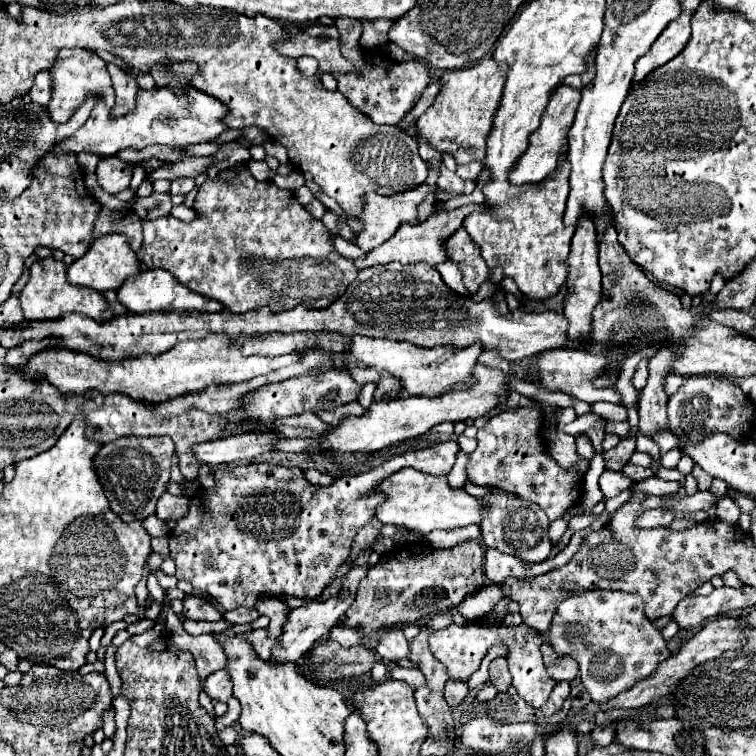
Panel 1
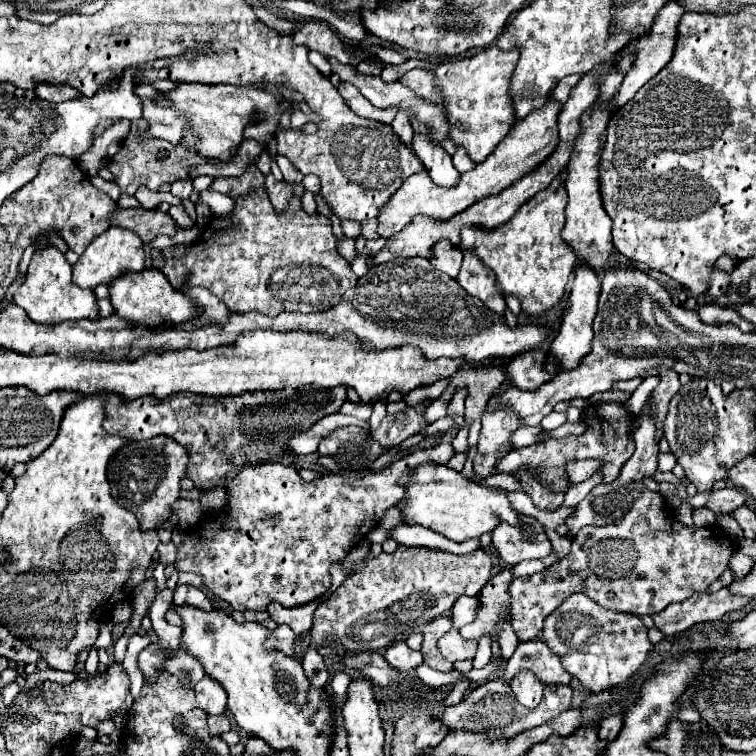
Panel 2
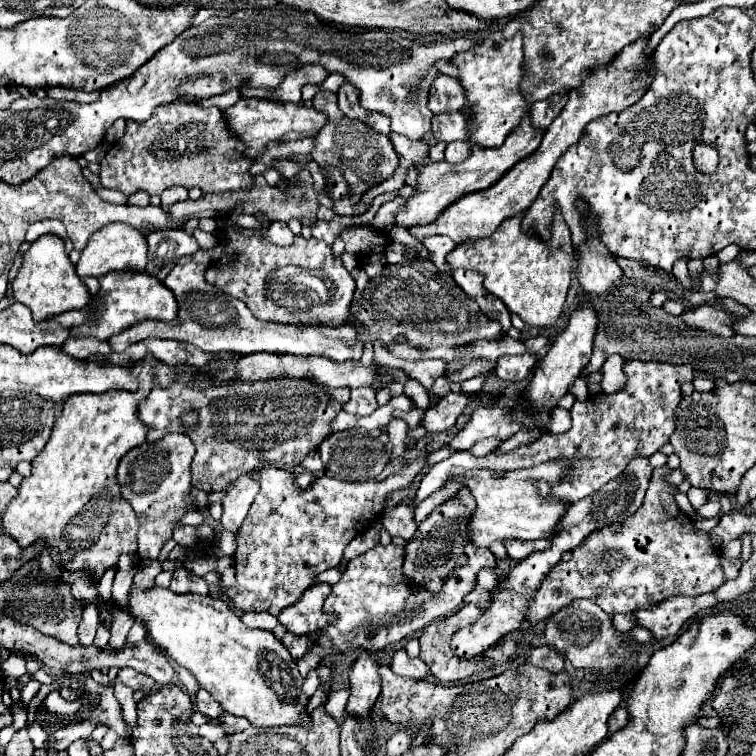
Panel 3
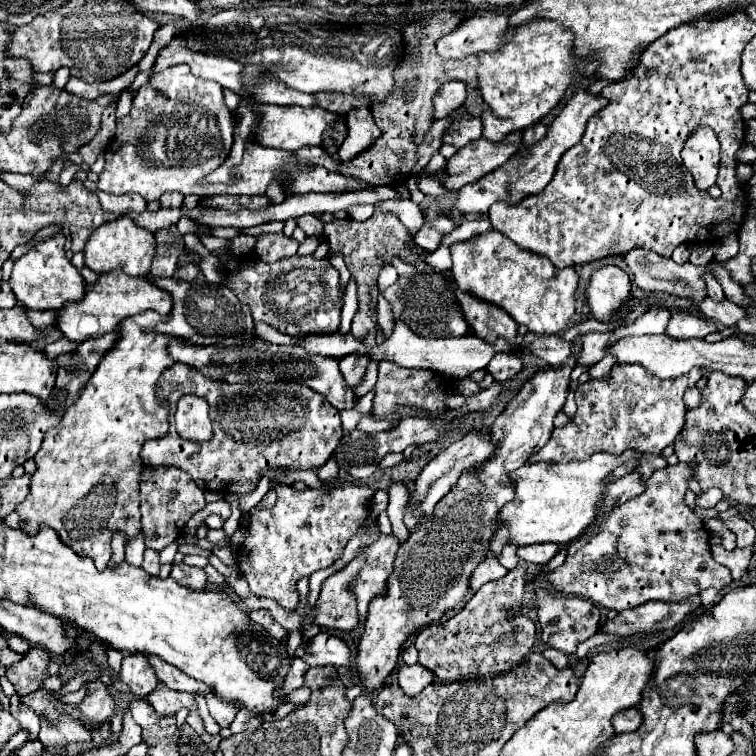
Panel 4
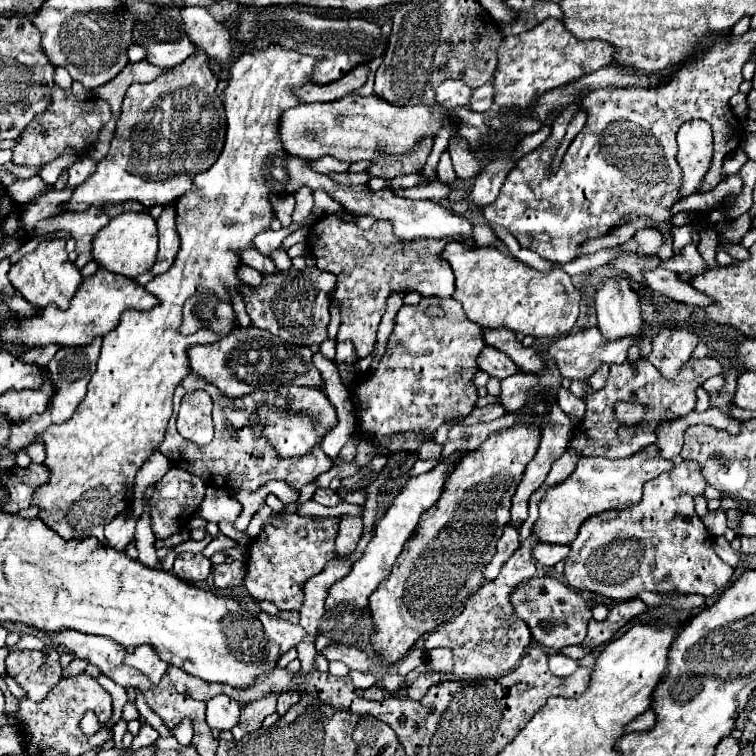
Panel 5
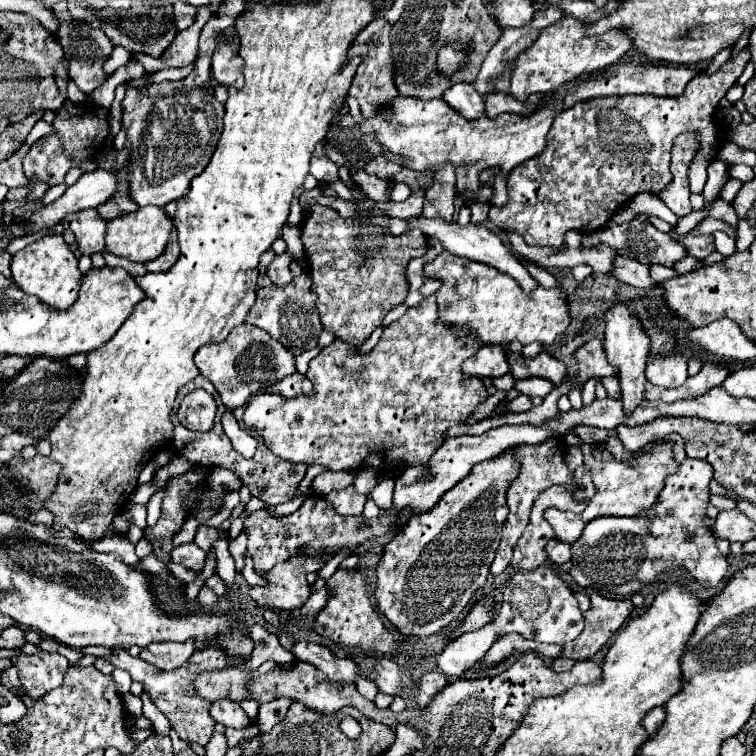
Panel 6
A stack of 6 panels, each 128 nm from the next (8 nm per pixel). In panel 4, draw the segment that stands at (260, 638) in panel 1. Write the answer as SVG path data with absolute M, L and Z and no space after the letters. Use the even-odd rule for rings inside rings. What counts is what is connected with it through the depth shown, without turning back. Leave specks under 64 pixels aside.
M320 632L318 636L314 636L310 640L310 644L306 648L304 648L304 644L300 644L296 648L294 656L302 658L310 666L332 664L332 666L340 668L350 662L350 648L340 638L330 636L326 632Z

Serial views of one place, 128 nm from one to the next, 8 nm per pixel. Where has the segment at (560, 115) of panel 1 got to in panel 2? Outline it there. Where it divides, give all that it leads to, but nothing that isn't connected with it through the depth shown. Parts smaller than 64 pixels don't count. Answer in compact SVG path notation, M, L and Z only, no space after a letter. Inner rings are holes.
M550 98L544 104L544 108L528 114L524 120L518 120L518 124L512 126L508 136L496 146L496 150L484 162L476 164L476 168L472 172L466 172L460 176L460 184L456 188L436 186L430 180L428 172L418 172L418 174L410 176L398 188L398 192L392 194L388 204L384 204L384 208L380 208L378 230L376 230L378 236L392 238L404 226L408 226L414 216L430 216L430 218L438 218L438 220L448 220L448 218L456 216L458 212L462 212L464 208L468 208L470 204L476 204L476 200L500 194L504 188L512 186L522 176L534 172L556 150L556 144L558 144L556 120L558 120L560 108L562 108L562 104Z

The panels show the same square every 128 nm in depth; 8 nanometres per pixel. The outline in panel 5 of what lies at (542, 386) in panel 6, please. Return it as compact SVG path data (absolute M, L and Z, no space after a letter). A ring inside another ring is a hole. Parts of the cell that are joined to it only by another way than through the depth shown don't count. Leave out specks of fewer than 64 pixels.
M516 372L514 376L502 380L500 394L496 398L498 404L502 404L508 412L522 408L526 404L528 392L534 388L536 380L538 378L534 374L522 374L522 372Z

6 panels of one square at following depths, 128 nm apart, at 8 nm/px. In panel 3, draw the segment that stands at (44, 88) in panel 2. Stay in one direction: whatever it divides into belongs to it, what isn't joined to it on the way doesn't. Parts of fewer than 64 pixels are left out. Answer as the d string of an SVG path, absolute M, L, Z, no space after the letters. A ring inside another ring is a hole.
M64 86L48 88L46 94L50 98L56 98L56 100L76 100L76 102L92 102L92 100L98 98L98 92L88 94L88 92L82 92L82 90L76 90L76 88L64 88Z

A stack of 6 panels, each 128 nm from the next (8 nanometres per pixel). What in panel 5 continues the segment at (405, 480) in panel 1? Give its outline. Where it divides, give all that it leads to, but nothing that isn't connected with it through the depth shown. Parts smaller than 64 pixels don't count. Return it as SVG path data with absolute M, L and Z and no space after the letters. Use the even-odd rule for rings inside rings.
M655 444L632 454L630 458L622 460L608 460L608 458L580 458L574 472L562 480L556 486L550 486L544 496L538 502L538 520L534 522L534 534L538 542L546 544L572 544L572 540L578 536L578 528L582 522L598 512L612 510L612 508L630 508L632 504L640 502L642 486L660 476L662 472L668 472L674 464L670 460L664 460L658 454Z

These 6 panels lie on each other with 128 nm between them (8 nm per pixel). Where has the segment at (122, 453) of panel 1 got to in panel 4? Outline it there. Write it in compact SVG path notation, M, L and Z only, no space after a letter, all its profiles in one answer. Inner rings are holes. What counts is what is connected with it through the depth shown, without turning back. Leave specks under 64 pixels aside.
M144 464L140 474L140 512L142 512L142 530L144 530L144 544L146 548L152 548L156 552L164 550L168 544L172 544L180 534L184 524L200 512L204 502L204 490L196 486L192 476L188 472L176 468L176 466L150 466Z

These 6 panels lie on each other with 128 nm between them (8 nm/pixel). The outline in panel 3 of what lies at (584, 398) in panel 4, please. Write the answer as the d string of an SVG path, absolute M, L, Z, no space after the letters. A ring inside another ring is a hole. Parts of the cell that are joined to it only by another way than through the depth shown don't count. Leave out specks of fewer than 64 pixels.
M632 360L624 364L624 372L628 376L628 384L624 390L616 394L594 394L588 396L586 402L574 402L570 408L572 428L564 434L544 434L540 440L528 446L518 446L506 454L488 454L484 458L474 458L468 452L456 452L448 460L438 462L420 482L418 494L414 498L414 508L442 488L444 478L450 468L458 468L458 472L466 472L470 468L490 470L490 472L508 472L516 468L528 468L534 464L550 462L550 460L572 460L572 468L566 472L558 484L550 486L546 480L536 480L536 488L540 488L540 496L556 496L560 500L576 502L580 498L590 496L608 480L620 476L626 464L634 456L652 456L662 444L666 444L674 432L674 412L680 402L680 384L684 380L694 378L694 368L690 364L670 366L666 362L640 362ZM398 504L394 508L386 508L380 522L386 528L386 532L394 538L394 536L402 536L404 540L410 540L416 532L416 524L412 520L412 512L414 508L408 508L404 504Z

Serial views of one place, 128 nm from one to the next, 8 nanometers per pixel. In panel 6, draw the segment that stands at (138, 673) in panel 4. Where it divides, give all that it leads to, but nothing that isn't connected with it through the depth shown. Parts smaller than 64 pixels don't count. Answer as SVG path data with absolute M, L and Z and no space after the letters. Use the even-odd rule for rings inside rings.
M160 642L140 650L140 658L158 670L174 670L182 666L194 652L194 642Z

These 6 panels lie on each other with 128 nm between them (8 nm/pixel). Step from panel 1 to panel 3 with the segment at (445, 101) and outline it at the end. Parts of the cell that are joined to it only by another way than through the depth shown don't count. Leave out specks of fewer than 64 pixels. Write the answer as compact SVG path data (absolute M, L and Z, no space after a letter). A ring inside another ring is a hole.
M492 32L482 44L460 52L454 56L450 64L454 64L460 72L458 80L466 94L466 104L462 110L470 114L468 122L468 138L474 146L480 148L496 148L502 146L506 136L520 124L522 116L530 110L530 104L524 102L520 94L522 72L522 34L518 32L512 40L504 40L502 32Z

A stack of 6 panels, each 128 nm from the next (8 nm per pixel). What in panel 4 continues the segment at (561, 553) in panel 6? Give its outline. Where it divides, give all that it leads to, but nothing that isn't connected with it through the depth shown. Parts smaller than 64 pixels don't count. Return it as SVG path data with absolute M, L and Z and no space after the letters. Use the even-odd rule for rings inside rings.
M532 544L532 546L520 546L516 550L518 558L532 562L536 566L546 566L556 552L558 552L556 544Z

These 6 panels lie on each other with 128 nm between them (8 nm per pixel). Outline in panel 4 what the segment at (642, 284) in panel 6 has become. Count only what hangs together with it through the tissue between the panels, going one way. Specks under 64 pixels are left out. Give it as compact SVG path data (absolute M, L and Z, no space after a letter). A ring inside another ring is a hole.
M704 298L704 300L700 302L700 310L702 310L708 318L712 318L712 320L724 324L724 326L736 326L738 320L742 320L742 318L748 316L748 312L746 312L744 308L738 308L736 304L732 304L732 302L728 302L728 300L714 302L712 298Z

